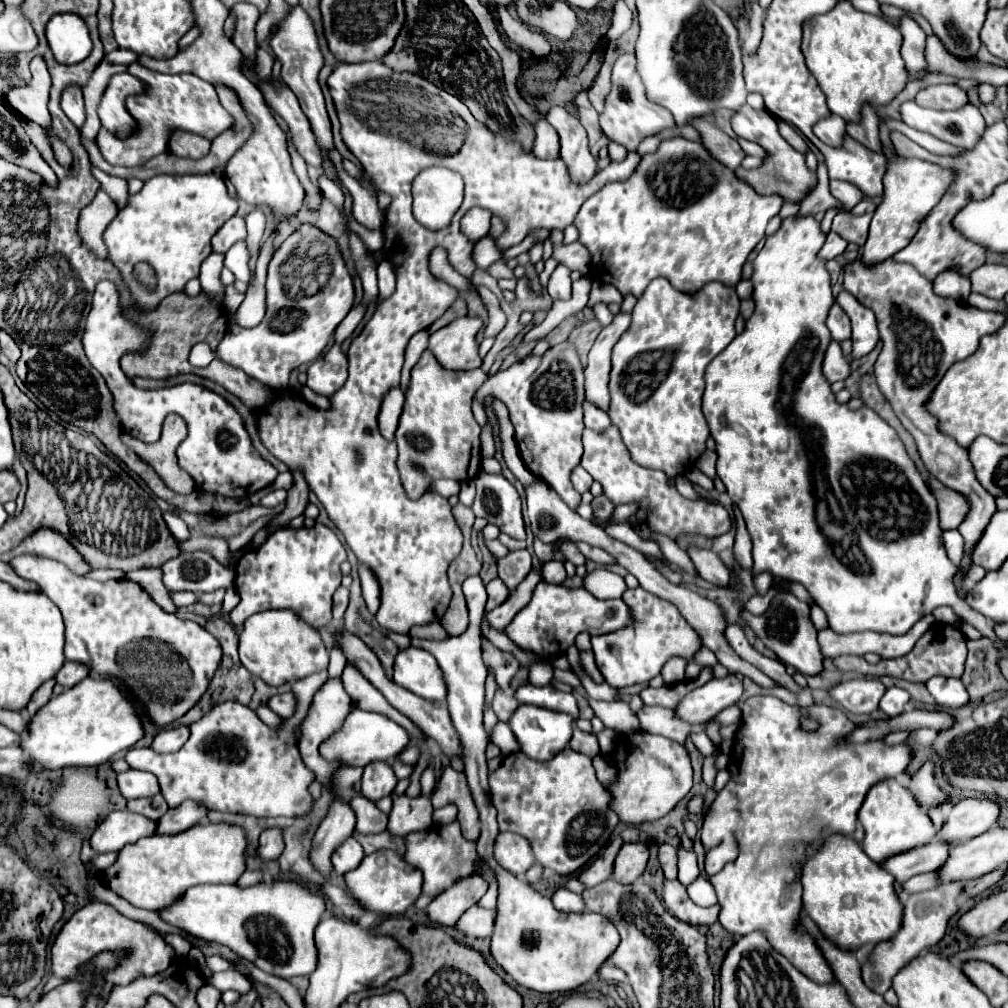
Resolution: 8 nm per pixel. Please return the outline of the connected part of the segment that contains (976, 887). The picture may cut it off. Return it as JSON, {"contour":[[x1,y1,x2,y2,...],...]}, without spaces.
{"contour":[[998,868,998,870,994,870,994,872,988,872,988,874,984,874,982,878,968,880,968,882,964,884,964,890,962,890,962,894,964,894,966,898,974,898,974,896,982,894,984,890,988,890,992,884,996,884,996,882,998,882,1002,876,1004,876,1004,868]]}

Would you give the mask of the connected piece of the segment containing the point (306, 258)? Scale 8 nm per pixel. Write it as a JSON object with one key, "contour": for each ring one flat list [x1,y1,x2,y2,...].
{"contour":[[300,224,268,264,264,320,254,328,234,328,234,334,224,334,216,348,216,356,244,370,258,382,284,390,290,370,322,354,328,338,346,318,352,304,352,278,336,242,322,230]]}

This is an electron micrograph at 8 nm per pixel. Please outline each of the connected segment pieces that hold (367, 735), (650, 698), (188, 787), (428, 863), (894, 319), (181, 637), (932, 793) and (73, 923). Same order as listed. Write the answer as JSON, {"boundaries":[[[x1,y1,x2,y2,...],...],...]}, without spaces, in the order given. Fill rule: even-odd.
{"boundaries":[[[354,708,348,714,348,720,344,720,342,728,336,730,336,734,332,734,328,740,324,740,324,744,320,744,320,756,324,756,324,760,328,762,336,760,346,766,366,766,374,760,392,762,394,756,408,744,408,740,408,732,392,722,388,716]],[[702,668,700,676,696,680,682,680,678,684,670,684,670,686,662,686,662,688,646,688,640,692,640,696,646,706,674,708,690,690,694,690,696,686,702,686,710,678,712,678,710,668]],[[326,670,298,680,292,690,298,700,296,714,288,718,282,730,270,730,254,710,240,702,222,702,202,720,190,726,188,742,174,754,156,754,150,748,130,748,126,762,130,768,152,772,162,788,170,808,184,800,204,804,208,810,240,812,252,816,304,816,312,806,308,784,314,780,298,754,294,726,298,726,316,690,326,682]],[[456,820,446,826,434,826,424,832,408,834,404,860,410,866,420,868,420,872,424,876,422,894,426,894,426,896,438,896,438,894,442,894,444,888,450,888,456,880,480,874,480,864,482,864,482,860,476,852,476,842,468,842,460,834,460,824]],[[894,258,878,262,870,268,862,260,846,264,844,288,876,314,882,352,876,360,874,376,884,398,888,398,894,414,912,434,926,470,936,480,944,482,944,486,950,486,950,490,956,490,958,494,964,494,964,498,968,498,970,510,964,522,958,526,958,532,966,540,966,552,962,560,962,572,966,574,970,566,968,550,978,542,982,530,990,522,990,516,996,512,996,504,994,498,974,478,968,450,956,446,954,438,948,438,936,430,936,418,932,418,924,410,924,402,928,400,928,394,934,390,936,382,940,382,948,366,974,354,980,338,984,334,994,334,1004,324,1006,316,992,310,980,310,968,304,960,304,952,298,936,296,928,278,924,278,914,266,900,264]],[[18,556,10,562,10,566,16,570,16,574,20,574,20,578,38,584,40,592,46,594,60,608,64,616,64,626,66,626,64,656,66,660,72,662,64,662,64,666,54,676,56,682,62,684,64,688,70,688,80,680,84,680,88,676,88,668,98,676,120,680,120,664,116,662,118,650,124,646,132,646,132,642,140,642,142,638,152,638,172,646,172,650,176,650,180,658,188,662,188,670,192,672,192,678,188,678,188,694,184,694,184,698,162,702,158,712,146,708,146,714,156,728,164,728,166,724,184,716,192,706,196,706,196,702,208,690,208,684,214,678,214,672,218,670,222,660,222,650,218,640,196,622,180,620,176,614,164,612,140,584,128,578,108,580,108,582,88,580,72,574,60,562,38,556]],[[926,762,910,780,910,790,916,794,918,802,922,804,924,810,928,810,930,806,938,806,942,802,946,802,946,796,938,790,936,782,934,782,934,766,930,762]],[[90,902,84,908,80,908,58,932,50,954,52,954,52,974,56,978,68,978,70,970,82,968,88,958,94,958,96,954,104,950,128,950,128,956,124,962,118,966,118,974,103,974,105,981,112,982,114,985,125,985,132,982,132,978,140,976,152,976,152,974,162,974,174,960,174,948,166,944,166,940,148,930,142,922,130,920,122,916,116,908,104,902]]]}

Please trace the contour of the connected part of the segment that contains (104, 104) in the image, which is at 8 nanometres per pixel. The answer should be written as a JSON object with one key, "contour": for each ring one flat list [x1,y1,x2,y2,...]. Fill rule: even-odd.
{"contour":[[122,72,114,74,102,94,102,102,98,106,98,116,102,126,118,138,126,138,136,132,136,120,128,114,124,100,130,94,146,92,146,84,136,76]]}

